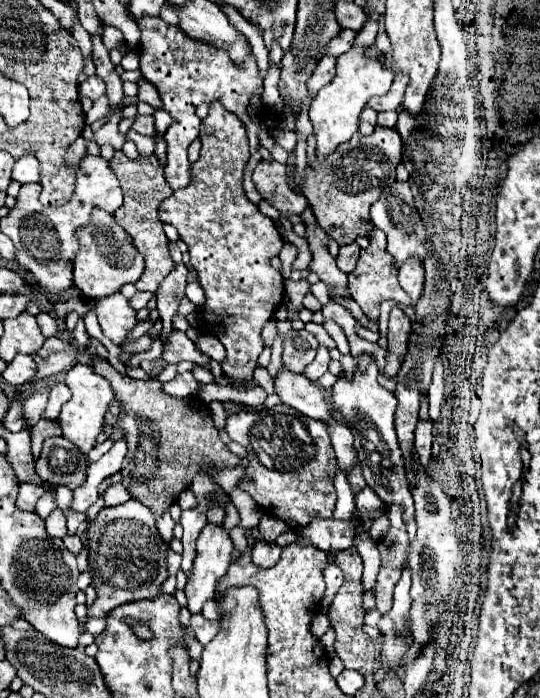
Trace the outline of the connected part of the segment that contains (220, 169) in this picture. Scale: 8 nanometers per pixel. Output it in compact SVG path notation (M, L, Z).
M216 100L210 104L208 116L202 120L200 138L202 138L200 158L190 166L190 184L186 188L174 190L172 196L164 200L164 204L160 204L158 214L160 220L164 224L172 224L178 230L180 238L188 244L190 266L198 272L200 284L206 292L204 312L212 310L218 312L222 318L232 318L230 322L222 322L220 326L204 326L204 330L216 336L226 348L226 360L222 362L224 374L230 376L236 384L246 384L252 380L258 356L264 350L260 332L284 302L286 294L284 278L280 270L274 270L270 266L270 260L280 254L284 240L280 238L278 226L268 216L264 216L256 204L252 204L246 198L246 192L242 188L242 176L250 156L244 122L234 112L228 112L224 104Z

